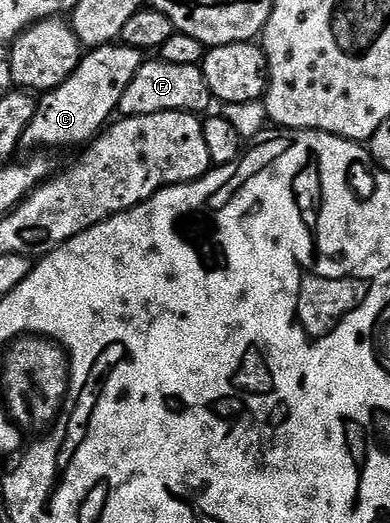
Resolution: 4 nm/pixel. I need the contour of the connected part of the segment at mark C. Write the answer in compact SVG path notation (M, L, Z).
M112 44L88 49L82 60L77 64L73 76L69 76L69 80L65 80L65 84L46 91L38 99L33 120L29 120L29 124L23 133L22 145L24 147L79 145L79 147L82 147L98 138L101 131L112 121L113 115L118 111L121 96L125 96L125 88L129 88L129 80L133 80L133 76L137 76L137 72L143 67L144 61L144 51L135 50L132 46Z

